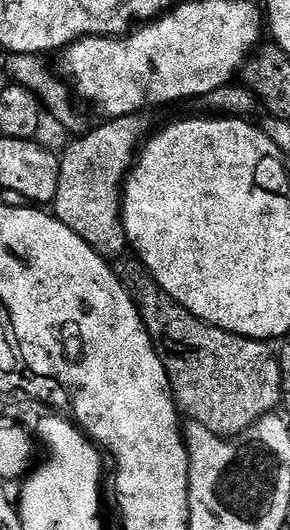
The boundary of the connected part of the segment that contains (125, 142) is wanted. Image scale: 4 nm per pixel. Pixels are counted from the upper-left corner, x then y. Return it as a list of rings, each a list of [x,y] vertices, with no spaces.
[[[143,114],[128,115],[124,119],[105,122],[106,125],[101,131],[78,140],[68,152],[63,152],[60,160],[60,180],[54,204],[55,218],[61,219],[78,237],[82,237],[82,241],[86,241],[86,245],[90,245],[103,259],[109,261],[116,261],[116,258],[126,251],[124,222],[120,219],[122,188],[125,179],[128,178],[128,172],[132,169],[132,164],[138,158],[142,144],[150,135],[148,123],[144,118]]]

